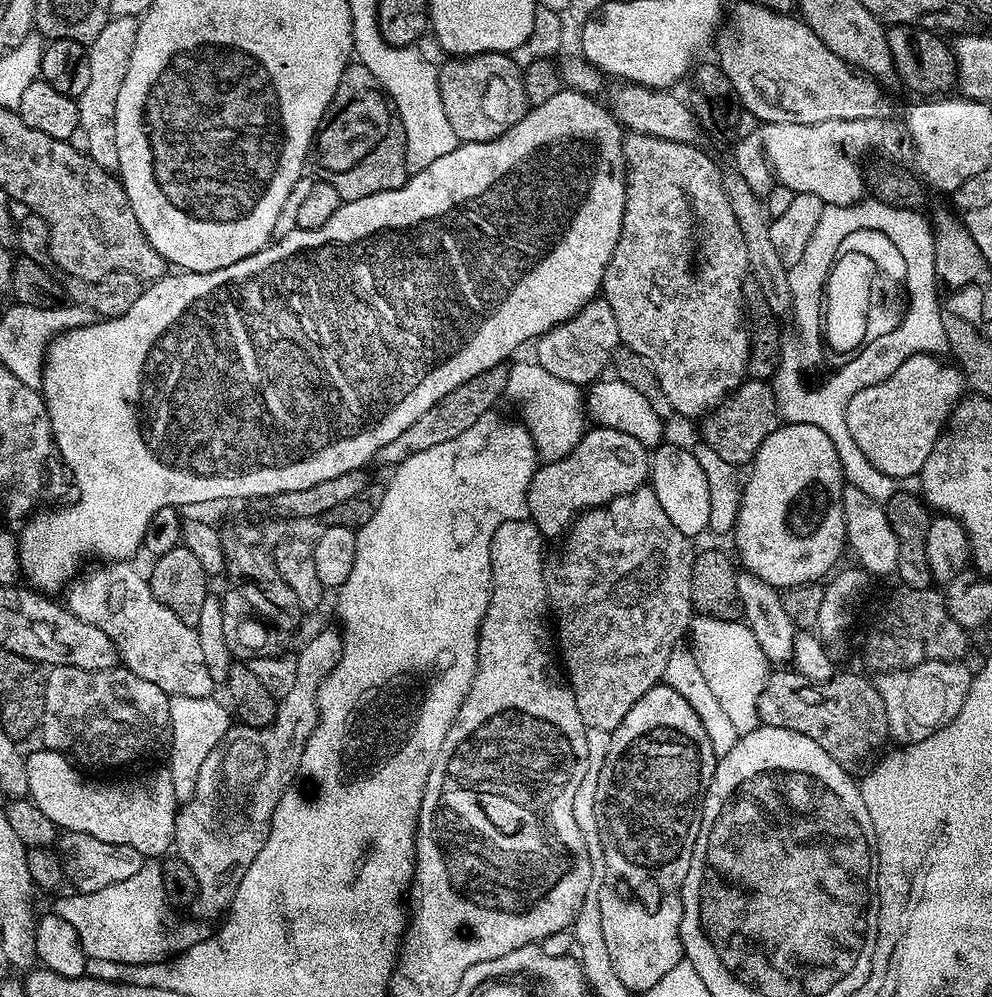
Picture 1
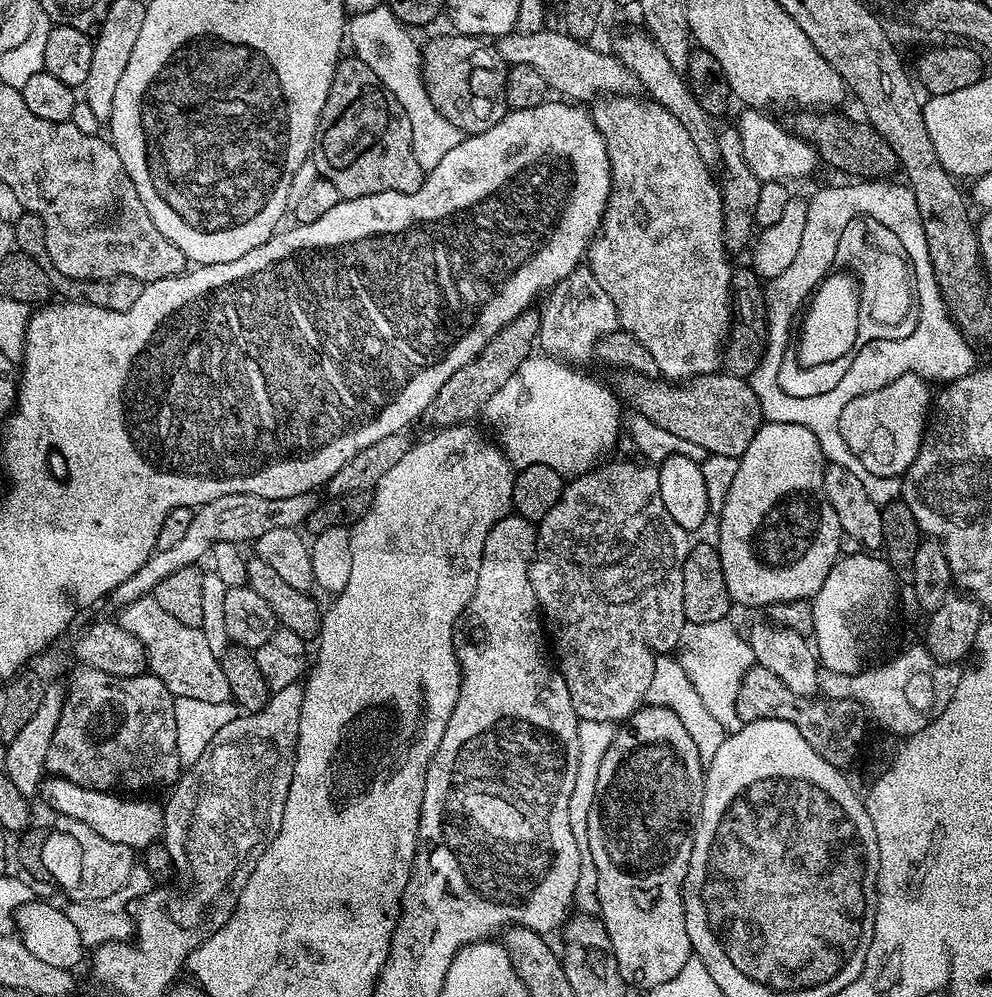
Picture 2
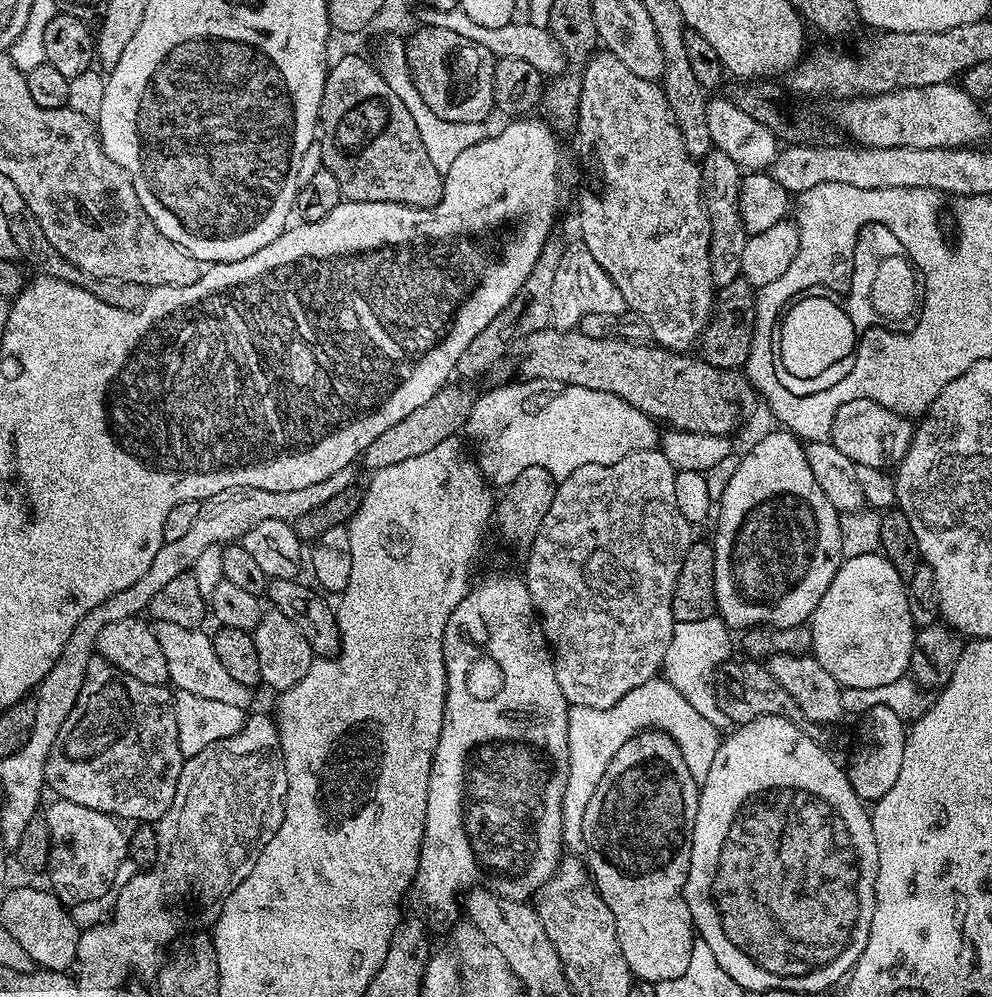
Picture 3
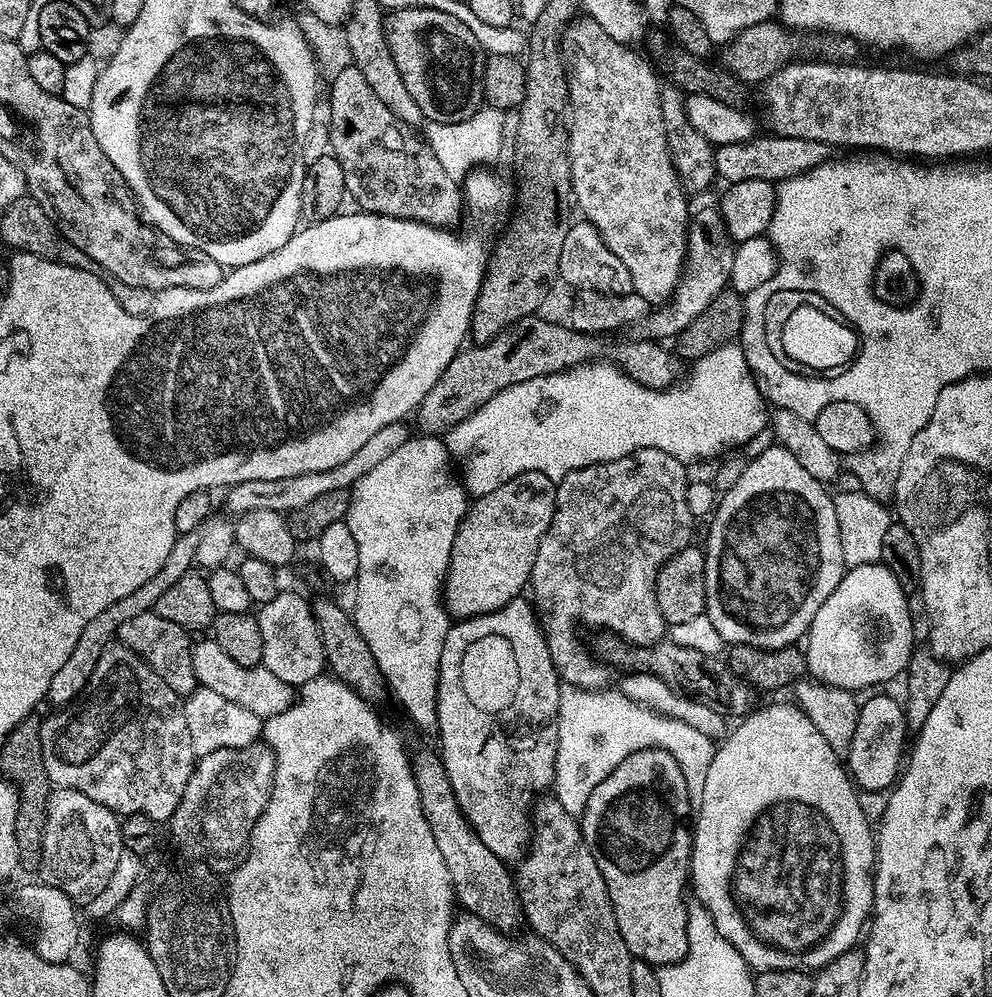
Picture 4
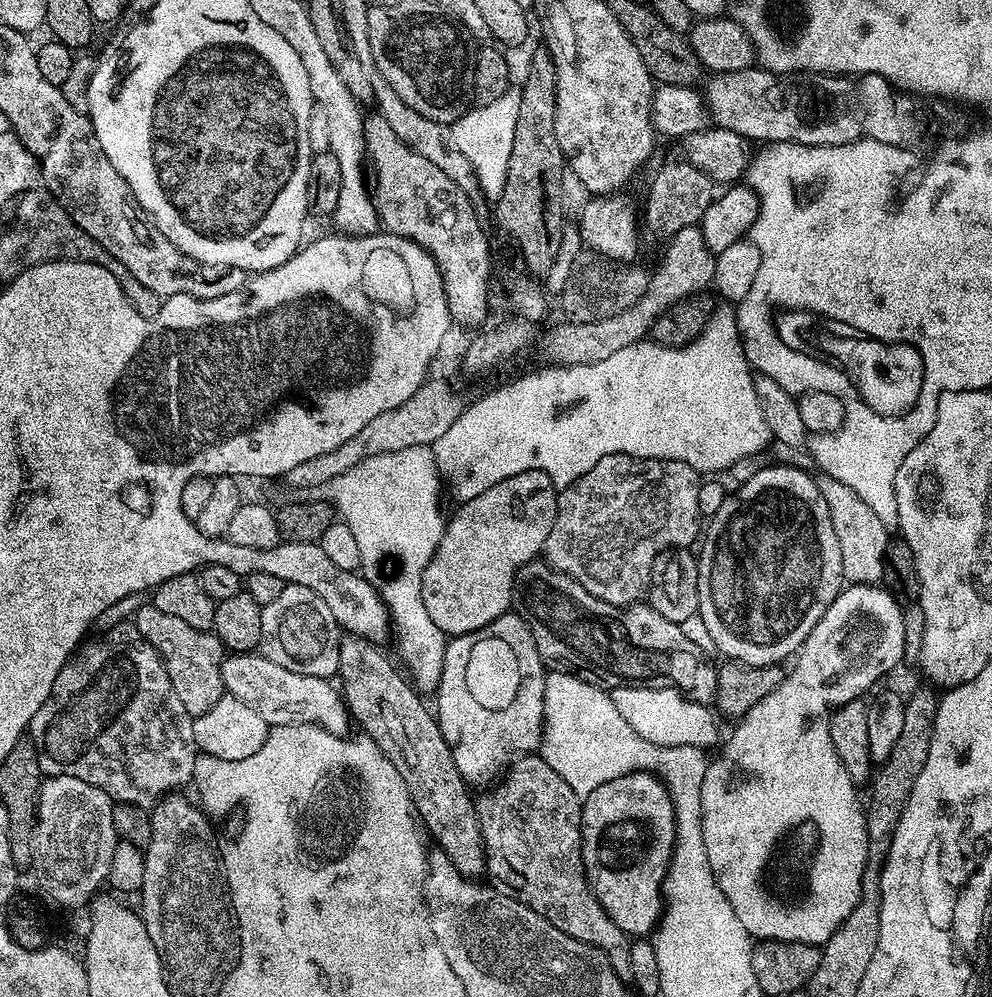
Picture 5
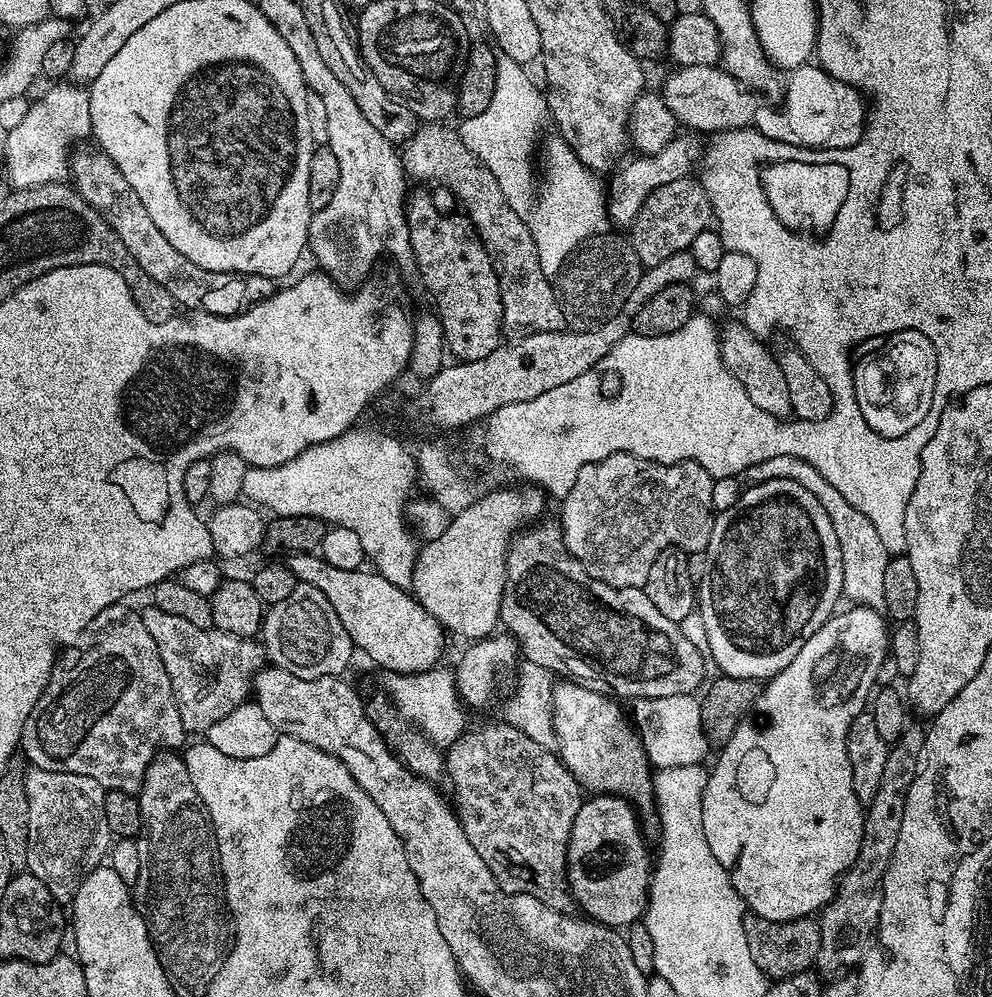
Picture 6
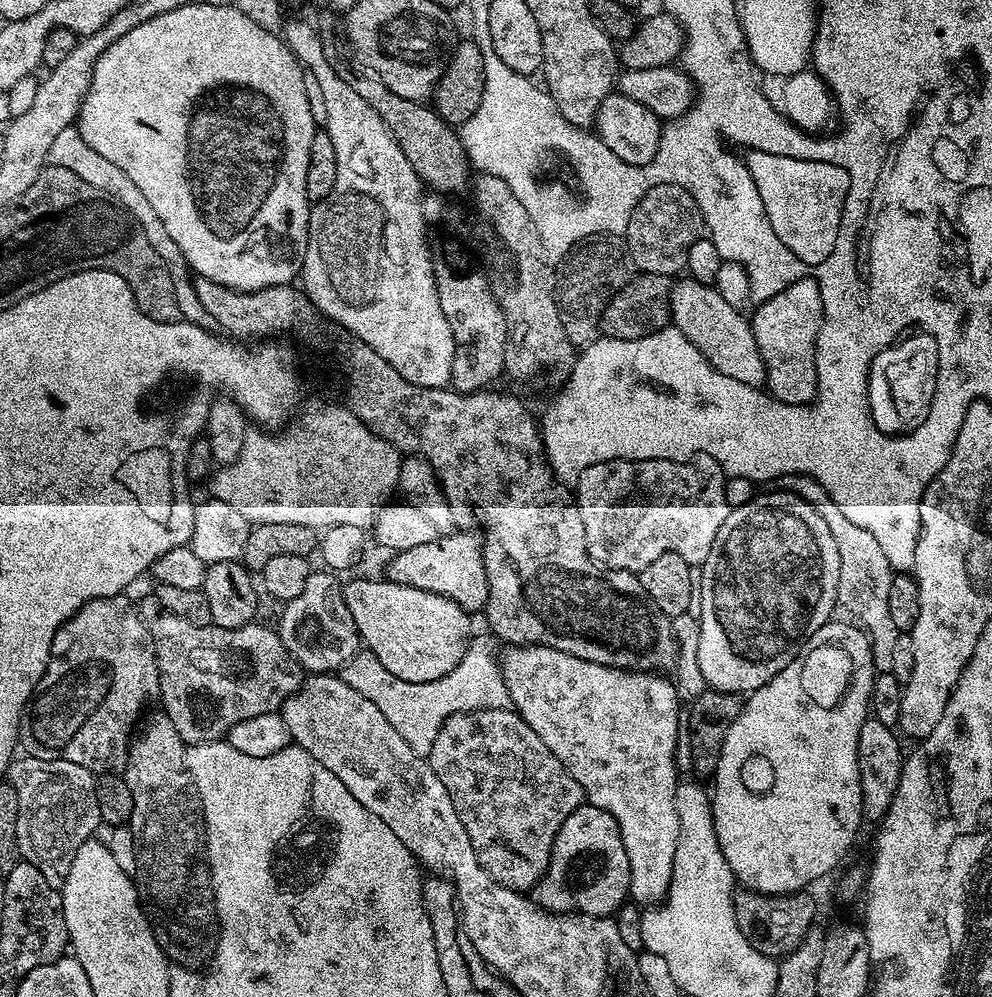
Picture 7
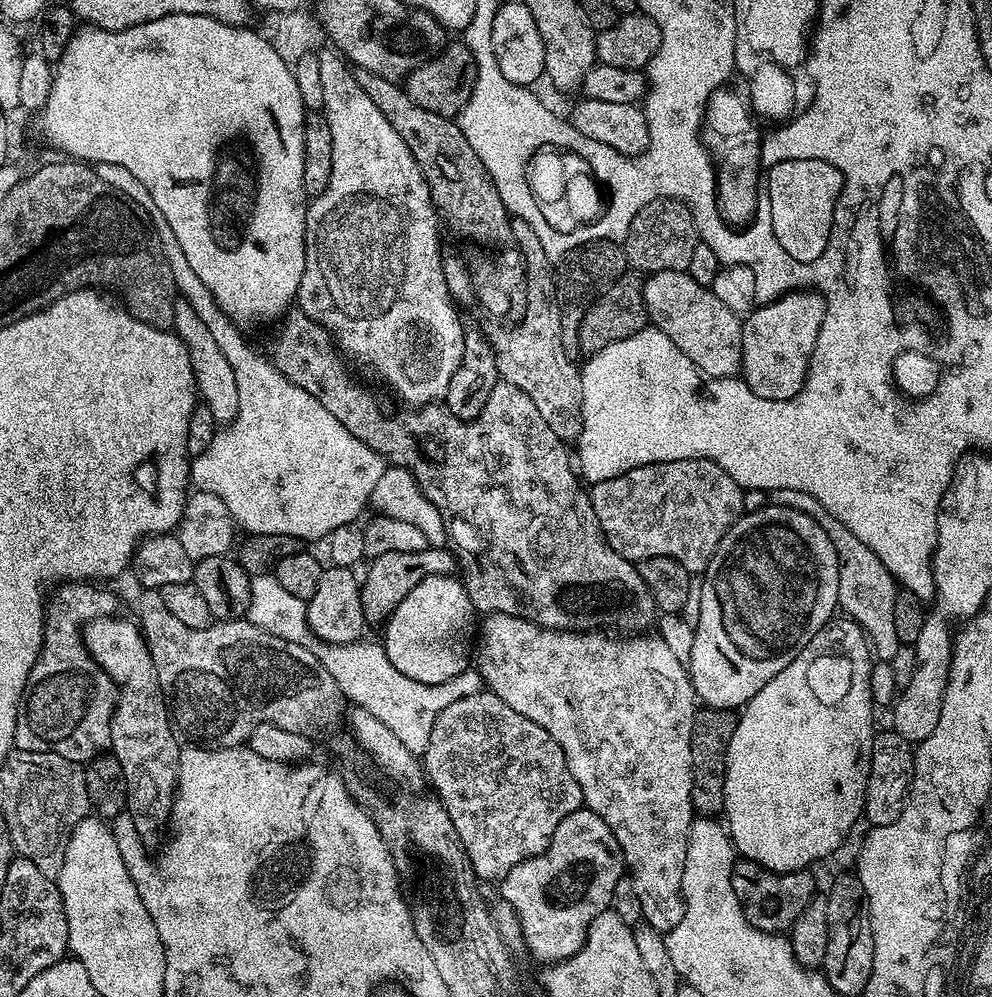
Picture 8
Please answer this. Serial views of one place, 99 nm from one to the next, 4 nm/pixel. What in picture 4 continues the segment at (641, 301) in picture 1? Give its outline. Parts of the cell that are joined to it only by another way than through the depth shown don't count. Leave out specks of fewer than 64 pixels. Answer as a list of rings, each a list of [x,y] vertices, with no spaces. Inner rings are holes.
[[[589,18],[577,19],[567,33],[572,195],[579,215],[596,227],[606,246],[630,270],[632,292],[645,305],[663,306],[684,272],[690,200],[670,158],[660,105],[661,77],[636,51],[614,42]]]

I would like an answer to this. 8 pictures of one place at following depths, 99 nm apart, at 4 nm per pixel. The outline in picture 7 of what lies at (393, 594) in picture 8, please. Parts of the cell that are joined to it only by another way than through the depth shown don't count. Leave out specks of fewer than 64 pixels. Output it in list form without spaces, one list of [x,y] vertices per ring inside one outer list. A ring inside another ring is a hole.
[[[453,531],[450,536],[437,535],[436,540],[422,546],[402,550],[391,557],[388,564],[387,579],[396,584],[433,590],[456,588],[454,598],[469,614],[479,613],[488,601],[488,583],[484,565],[484,549],[479,535],[472,532]]]

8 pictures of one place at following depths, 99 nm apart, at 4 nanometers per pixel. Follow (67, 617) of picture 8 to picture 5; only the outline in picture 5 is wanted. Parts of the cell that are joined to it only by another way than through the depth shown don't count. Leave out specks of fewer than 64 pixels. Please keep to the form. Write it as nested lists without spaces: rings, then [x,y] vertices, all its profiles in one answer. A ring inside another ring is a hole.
[[[125,622],[115,624],[113,628],[105,628],[99,633],[97,640],[89,639],[73,655],[66,666],[54,678],[54,686],[50,690],[50,698],[42,705],[38,714],[34,714],[30,725],[30,738],[36,747],[38,762],[41,773],[45,777],[49,776],[69,776],[70,778],[82,778],[82,782],[90,782],[90,786],[98,786],[106,795],[112,797],[113,801],[119,803],[134,803],[144,809],[151,809],[165,794],[175,793],[185,783],[191,781],[194,762],[198,755],[198,749],[194,742],[193,716],[182,706],[182,701],[178,699],[178,694],[174,694],[174,686],[170,682],[170,674],[166,674],[166,666],[160,661],[159,651],[146,642],[146,638],[136,629],[135,623]]]

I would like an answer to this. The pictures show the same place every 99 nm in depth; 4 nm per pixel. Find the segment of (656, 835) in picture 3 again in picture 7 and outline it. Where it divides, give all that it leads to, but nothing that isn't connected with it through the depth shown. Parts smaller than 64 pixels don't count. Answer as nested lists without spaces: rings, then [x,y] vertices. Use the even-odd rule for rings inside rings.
[[[585,802],[562,822],[562,830],[552,843],[548,868],[534,889],[534,900],[539,907],[557,914],[584,912],[587,916],[611,917],[629,899],[629,886],[630,858],[626,858],[618,822],[606,810]]]

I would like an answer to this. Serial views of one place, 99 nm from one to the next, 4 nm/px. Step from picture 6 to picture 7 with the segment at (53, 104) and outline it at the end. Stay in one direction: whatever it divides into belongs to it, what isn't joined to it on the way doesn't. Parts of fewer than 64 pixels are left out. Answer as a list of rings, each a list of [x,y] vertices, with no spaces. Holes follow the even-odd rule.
[[[77,127],[63,128],[55,136],[54,142],[51,143],[51,150],[48,151],[48,160],[51,164],[73,171],[84,182],[89,182],[90,186],[94,186],[101,192],[101,195],[112,200],[127,213],[132,222],[147,236],[151,237],[155,233],[154,230],[162,229],[161,218],[155,213],[154,206],[143,196],[142,190],[118,166],[114,166],[114,162],[107,161],[102,154],[85,142]]]

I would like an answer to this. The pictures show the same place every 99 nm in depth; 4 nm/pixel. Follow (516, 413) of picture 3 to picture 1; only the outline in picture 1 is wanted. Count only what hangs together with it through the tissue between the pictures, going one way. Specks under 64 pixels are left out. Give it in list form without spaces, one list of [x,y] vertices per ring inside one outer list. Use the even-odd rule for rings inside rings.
[[[535,362],[529,364],[516,364],[508,368],[507,399],[516,400],[520,407],[522,423],[532,436],[536,444],[536,451],[545,461],[562,460],[566,454],[570,454],[578,446],[578,442],[584,437],[586,431],[586,400],[581,389],[570,382],[562,382],[562,378],[554,378],[554,374],[548,374],[542,370],[542,366]]]

